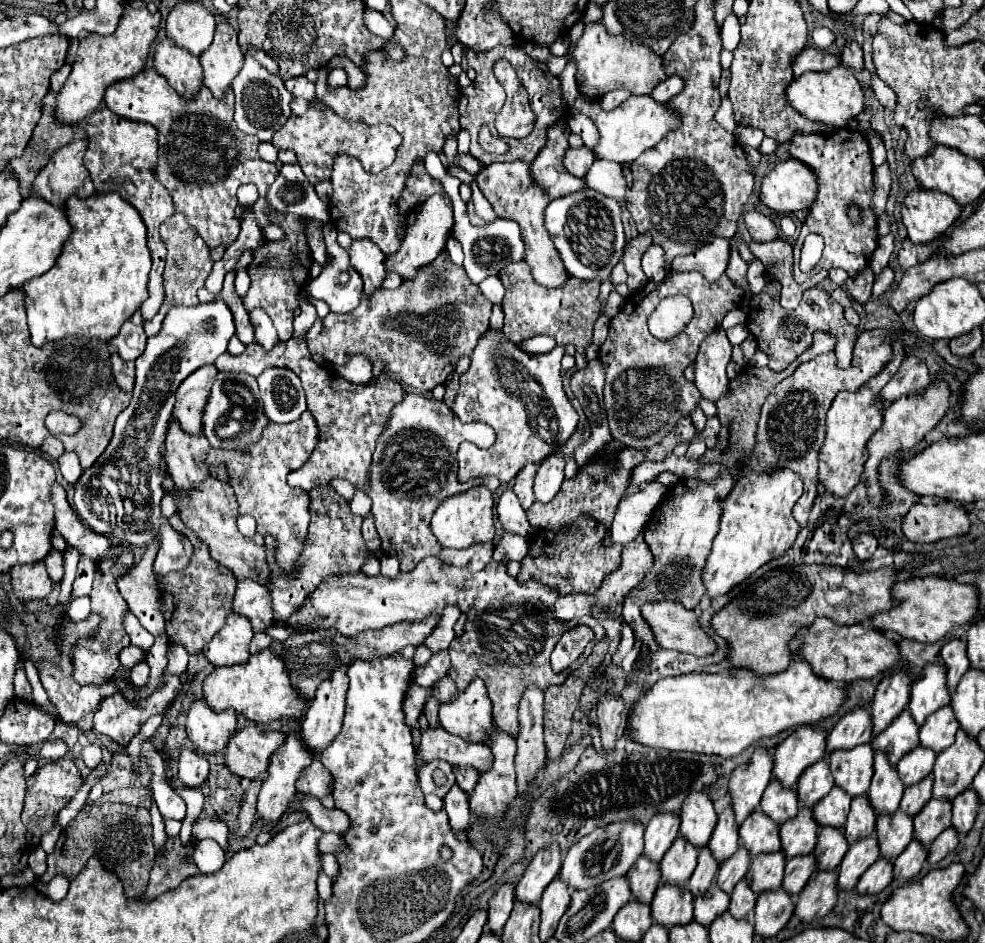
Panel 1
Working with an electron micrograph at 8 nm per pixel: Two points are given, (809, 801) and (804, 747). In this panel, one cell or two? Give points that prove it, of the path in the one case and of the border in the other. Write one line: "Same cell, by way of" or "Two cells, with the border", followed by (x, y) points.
Two cells, with the border (795, 787), (799, 776), (809, 766), (827, 758)

